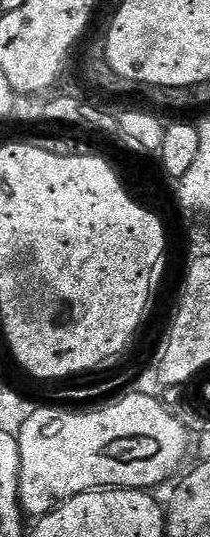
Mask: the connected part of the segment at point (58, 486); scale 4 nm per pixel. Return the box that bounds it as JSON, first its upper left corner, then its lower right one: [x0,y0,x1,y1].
[17,394,189,520]

